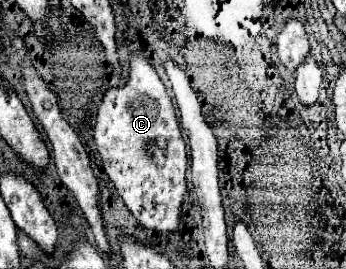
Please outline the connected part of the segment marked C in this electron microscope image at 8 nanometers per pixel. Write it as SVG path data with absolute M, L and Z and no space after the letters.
M144 53L132 55L128 83L104 95L94 141L110 181L138 223L156 233L178 231L186 195L186 145L166 87Z

